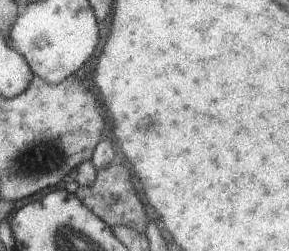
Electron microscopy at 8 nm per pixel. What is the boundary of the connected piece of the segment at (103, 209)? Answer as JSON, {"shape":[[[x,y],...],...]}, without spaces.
{"shape":[[[112,162],[108,167],[97,170],[96,181],[89,186],[79,186],[74,193],[76,197],[94,215],[97,215],[108,227],[122,225],[144,234],[148,225],[148,218],[144,211],[144,205],[138,197],[138,191],[132,183],[132,175],[123,164]]]}

